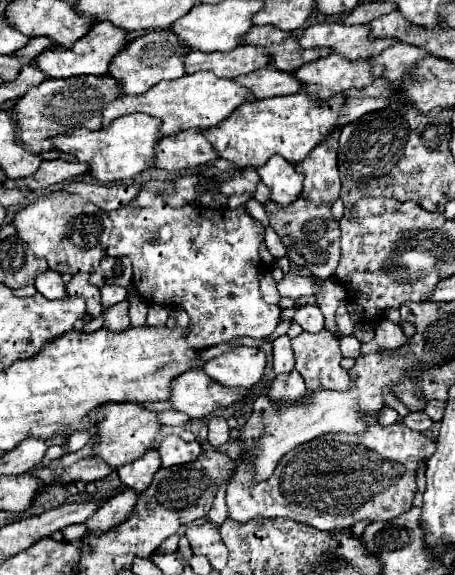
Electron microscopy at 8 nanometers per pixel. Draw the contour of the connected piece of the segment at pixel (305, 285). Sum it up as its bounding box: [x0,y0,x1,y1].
[277,274,321,298]

